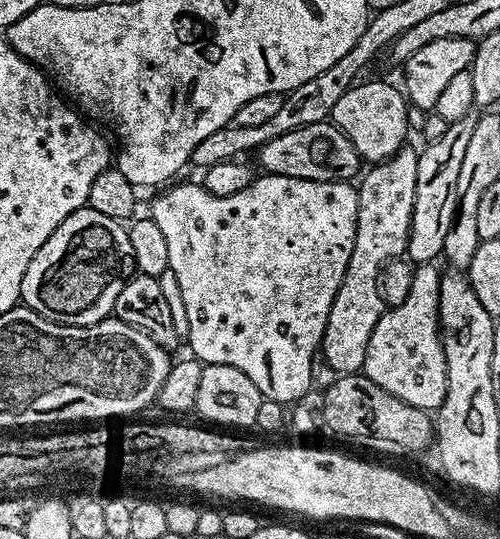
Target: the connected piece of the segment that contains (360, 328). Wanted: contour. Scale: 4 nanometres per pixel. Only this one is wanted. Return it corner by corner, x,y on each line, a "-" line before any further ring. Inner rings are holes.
403,147
390,160
374,163
370,167
373,169
360,177
355,246
351,250
351,262
347,262
347,274
339,286
339,294
331,304
331,314
327,314
327,326
319,349
320,355
339,374
362,371
372,331
387,311
381,291
382,272
392,260
404,257
409,246
418,157
411,148

